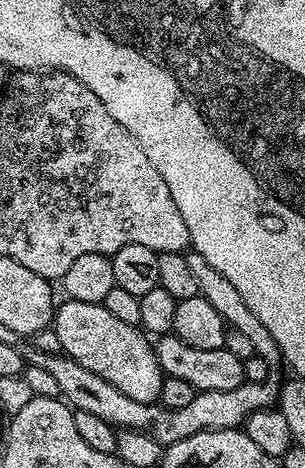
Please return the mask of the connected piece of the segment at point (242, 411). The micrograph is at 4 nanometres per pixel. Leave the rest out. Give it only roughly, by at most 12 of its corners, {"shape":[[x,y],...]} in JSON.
{"shape":[[33,347],[72,410],[169,446],[238,429],[278,402],[281,377],[196,392],[166,409],[117,391],[63,353]]}

